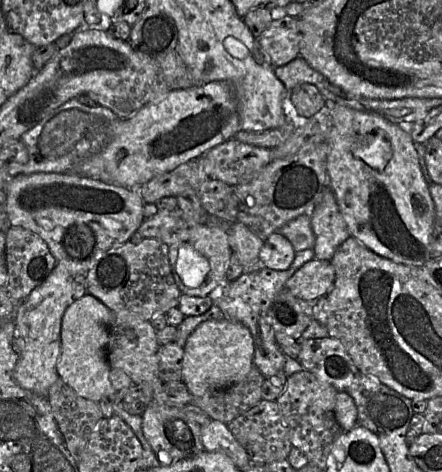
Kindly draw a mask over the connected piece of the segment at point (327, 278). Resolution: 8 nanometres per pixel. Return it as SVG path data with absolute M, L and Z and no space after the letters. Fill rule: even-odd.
M313 259L288 279L285 289L297 298L315 302L329 293L334 280L335 270L331 262Z

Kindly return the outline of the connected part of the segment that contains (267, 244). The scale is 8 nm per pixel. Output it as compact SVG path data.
M275 232L264 240L260 250L260 264L263 267L283 271L291 266L294 258L293 245L280 232Z

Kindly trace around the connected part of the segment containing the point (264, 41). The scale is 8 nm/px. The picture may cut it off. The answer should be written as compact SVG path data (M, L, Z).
M285 15L273 19L257 38L265 58L274 66L288 64L300 57L301 30L299 18Z

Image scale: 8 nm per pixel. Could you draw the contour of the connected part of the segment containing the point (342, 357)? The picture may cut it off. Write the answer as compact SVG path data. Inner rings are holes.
M330 336L302 340L297 357L303 368L337 391L346 391L360 371L343 344Z

